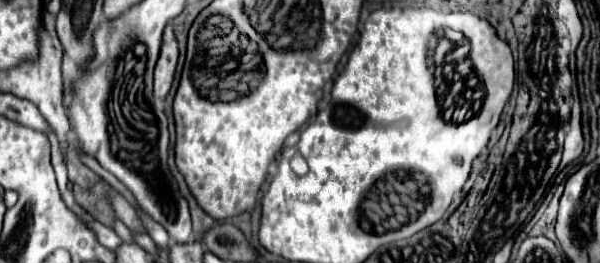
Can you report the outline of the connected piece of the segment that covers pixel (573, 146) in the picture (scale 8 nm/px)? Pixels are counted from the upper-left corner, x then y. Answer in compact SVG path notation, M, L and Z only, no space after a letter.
M579 101L573 105L573 115L571 115L571 131L567 133L565 145L563 145L562 159L558 170L561 171L573 159L577 159L583 153L583 135L581 135L581 107Z

